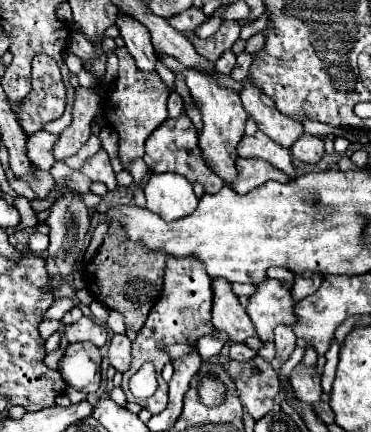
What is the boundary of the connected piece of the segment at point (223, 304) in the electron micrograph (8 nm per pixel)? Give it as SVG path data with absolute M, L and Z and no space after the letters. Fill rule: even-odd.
M222 279L212 281L214 291L214 307L212 307L212 323L216 331L228 333L228 343L246 343L246 339L256 337L256 329L246 313L246 309L240 305L238 297L232 293L230 283Z

